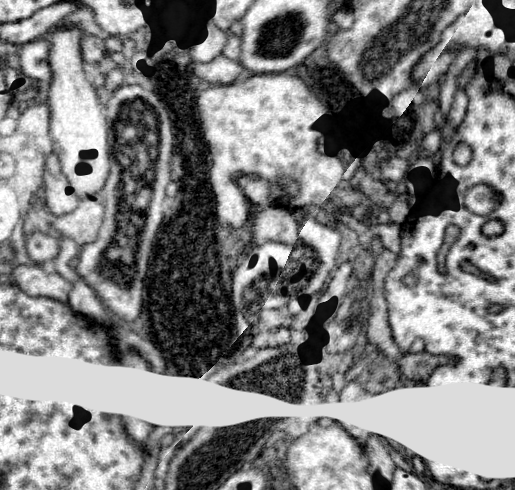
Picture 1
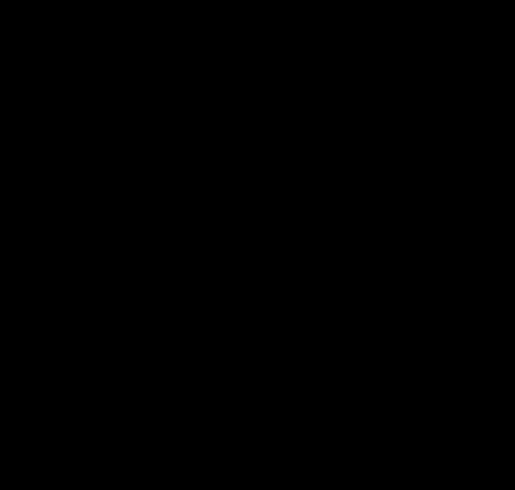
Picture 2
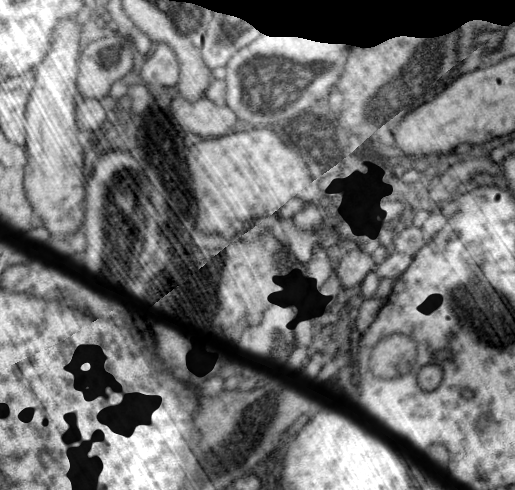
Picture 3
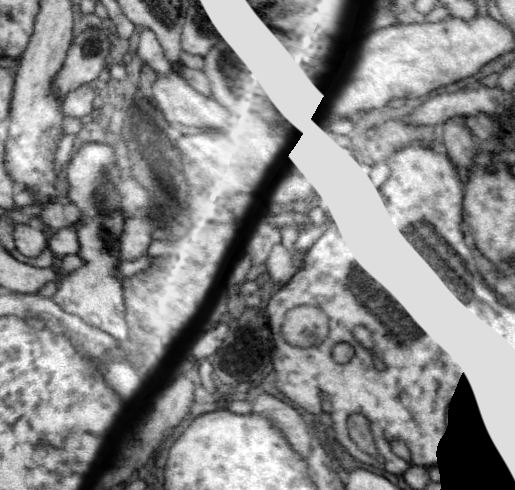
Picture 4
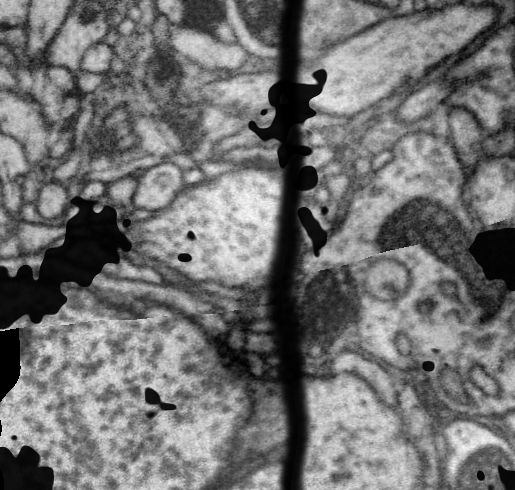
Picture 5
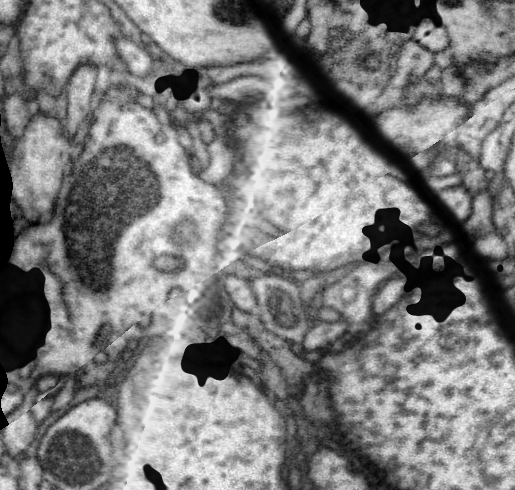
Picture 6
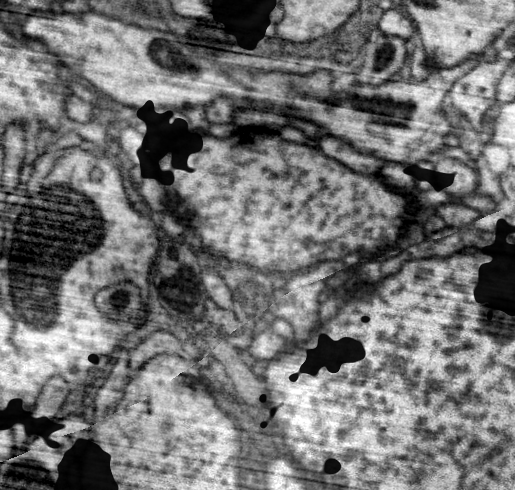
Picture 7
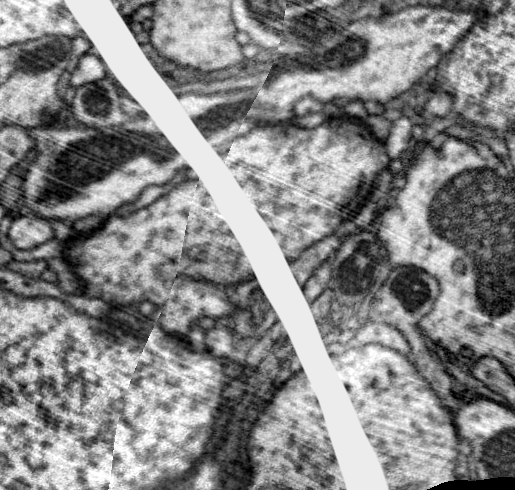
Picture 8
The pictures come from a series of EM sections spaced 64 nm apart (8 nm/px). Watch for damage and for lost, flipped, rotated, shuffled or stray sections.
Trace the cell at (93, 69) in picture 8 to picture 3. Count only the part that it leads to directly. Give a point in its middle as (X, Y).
(90, 113)

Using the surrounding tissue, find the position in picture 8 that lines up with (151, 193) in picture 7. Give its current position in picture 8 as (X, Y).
(385, 181)

